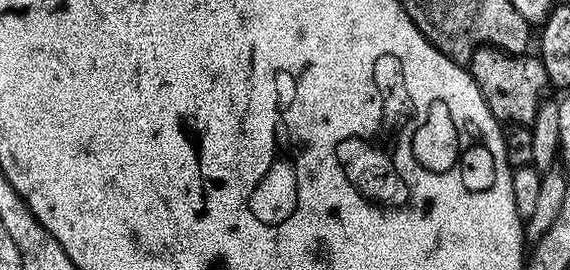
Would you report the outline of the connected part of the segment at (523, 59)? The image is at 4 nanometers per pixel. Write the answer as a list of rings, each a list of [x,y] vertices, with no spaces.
[[[486,46],[474,54],[467,65],[467,71],[479,86],[479,94],[483,94],[483,102],[487,102],[491,114],[505,126],[532,125],[535,114],[546,99],[545,88],[550,87],[540,59],[533,54],[510,56],[508,52]]]

